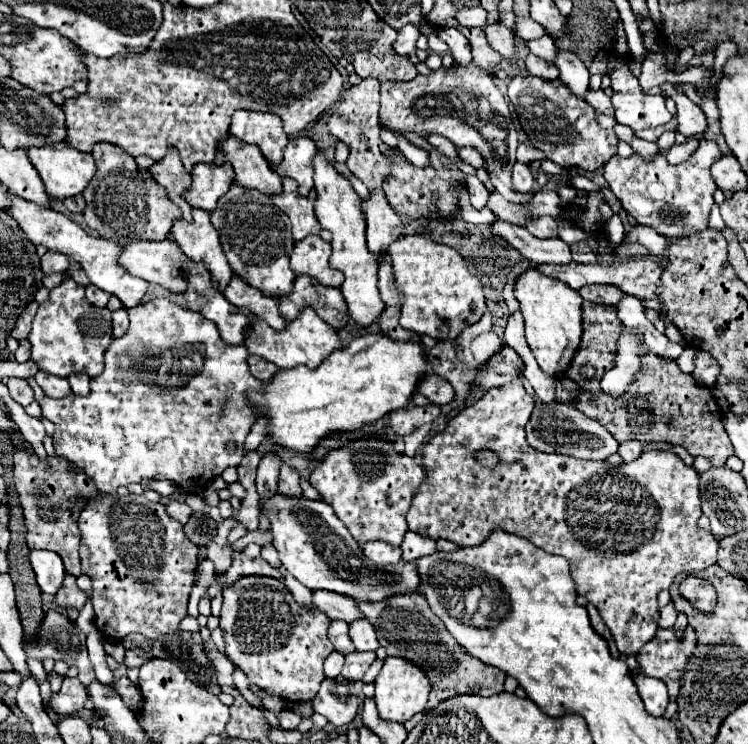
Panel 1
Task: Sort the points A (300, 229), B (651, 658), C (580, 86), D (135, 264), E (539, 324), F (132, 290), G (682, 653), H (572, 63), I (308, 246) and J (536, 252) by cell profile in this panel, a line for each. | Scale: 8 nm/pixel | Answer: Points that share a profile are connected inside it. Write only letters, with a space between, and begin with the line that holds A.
A
B G
C H
D
E
F
I
J

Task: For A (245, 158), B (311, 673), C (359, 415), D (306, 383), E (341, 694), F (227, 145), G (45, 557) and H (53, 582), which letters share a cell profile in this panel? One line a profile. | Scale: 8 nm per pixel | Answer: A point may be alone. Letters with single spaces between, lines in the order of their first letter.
A F
B
C D
E
G H

